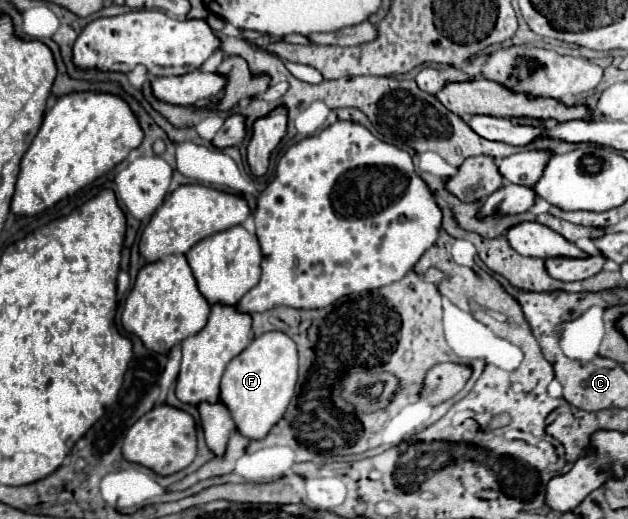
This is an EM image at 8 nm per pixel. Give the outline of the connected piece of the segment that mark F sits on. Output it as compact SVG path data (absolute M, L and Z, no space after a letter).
M264 332L256 336L232 362L226 366L220 400L232 412L236 428L246 438L264 438L270 428L284 416L298 380L298 350L296 342L284 332Z

